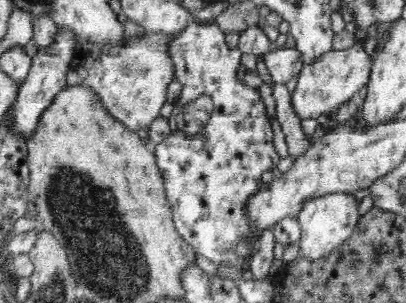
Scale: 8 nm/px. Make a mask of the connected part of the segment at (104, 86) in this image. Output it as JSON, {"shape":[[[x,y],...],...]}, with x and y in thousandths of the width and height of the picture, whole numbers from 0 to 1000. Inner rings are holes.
{"shape":[[[365,109],[350,125],[315,129],[315,152],[303,168],[268,168],[229,149],[187,158],[167,218],[160,284],[163,290],[185,290],[185,284],[217,290],[234,307],[246,353],[268,393],[298,413],[308,432],[337,439],[355,419],[369,419],[387,389],[394,389],[392,366],[411,333],[411,287],[429,244],[426,208],[411,188],[414,132],[416,122]]]}

